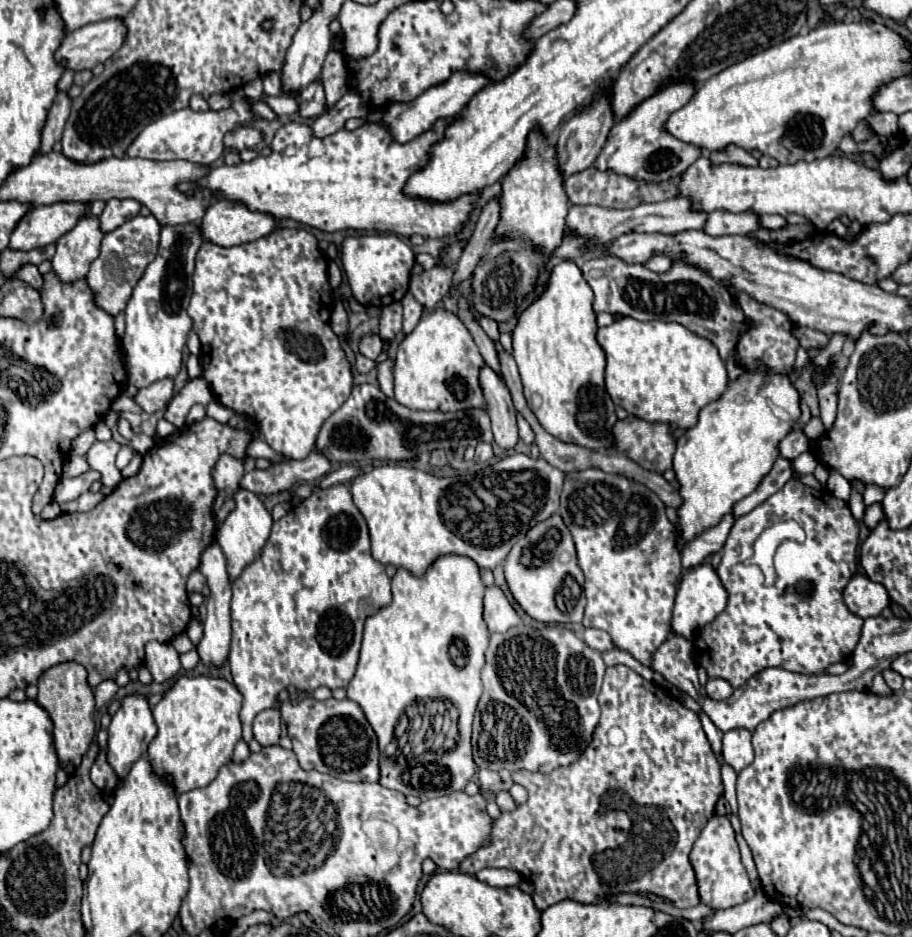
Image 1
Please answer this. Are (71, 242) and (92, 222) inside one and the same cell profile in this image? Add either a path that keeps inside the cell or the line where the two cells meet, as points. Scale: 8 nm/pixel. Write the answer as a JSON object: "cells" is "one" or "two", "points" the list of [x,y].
{"cells":"one","points":[[83,229]]}

